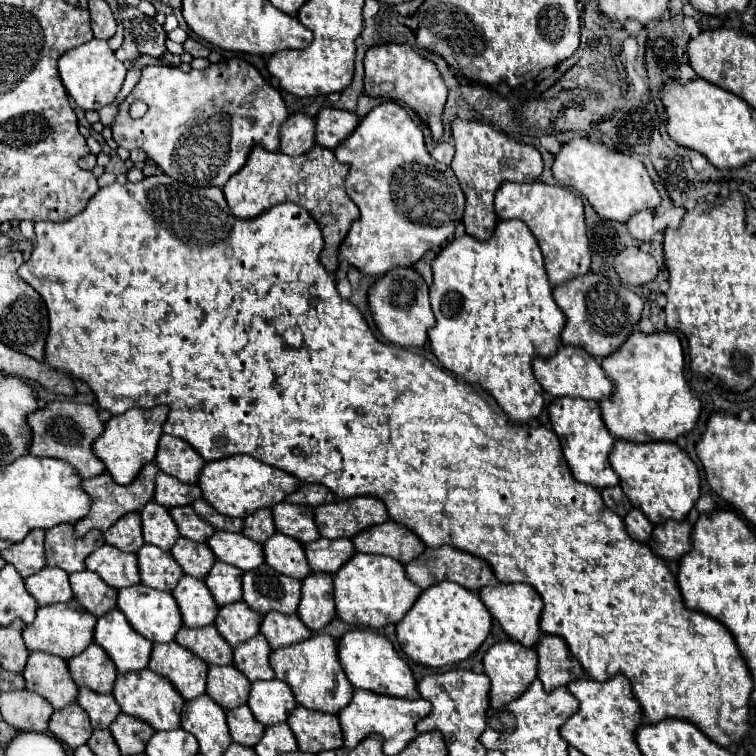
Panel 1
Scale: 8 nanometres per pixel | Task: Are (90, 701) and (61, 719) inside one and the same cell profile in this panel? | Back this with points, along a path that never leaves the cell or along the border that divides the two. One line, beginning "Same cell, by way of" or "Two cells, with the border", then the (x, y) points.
Two cells, with the border (76, 701), (88, 713), (90, 724), (92, 725), (93, 729)

